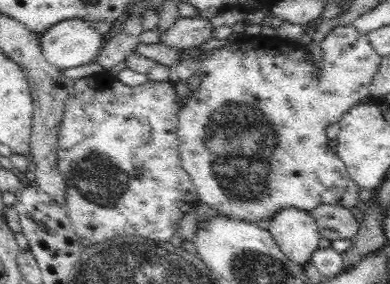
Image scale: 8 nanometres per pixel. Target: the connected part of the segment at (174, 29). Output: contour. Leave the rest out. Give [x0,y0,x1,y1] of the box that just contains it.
[160,16,212,50]

